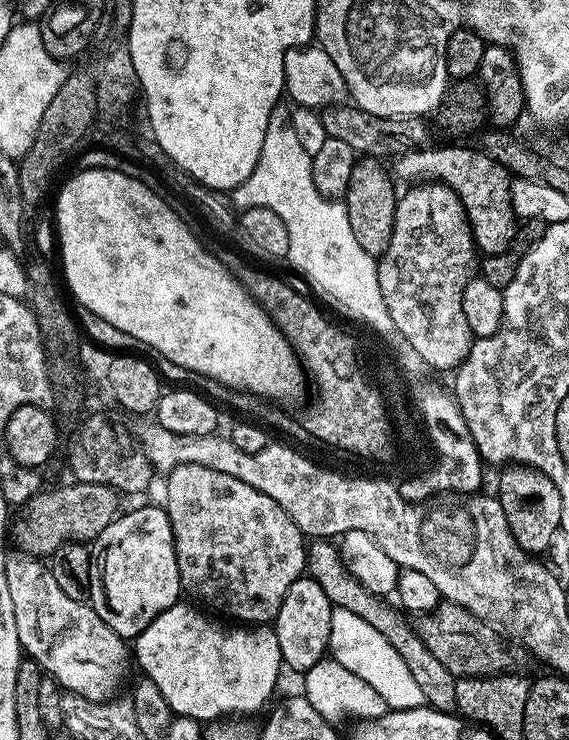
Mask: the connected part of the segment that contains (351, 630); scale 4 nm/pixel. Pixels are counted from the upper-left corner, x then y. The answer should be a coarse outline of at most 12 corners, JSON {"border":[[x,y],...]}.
{"border":[[333,607],[328,652],[391,699],[417,699],[406,662],[350,610]]}

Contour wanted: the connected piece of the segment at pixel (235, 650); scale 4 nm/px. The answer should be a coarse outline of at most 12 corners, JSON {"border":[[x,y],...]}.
{"border":[[170,605],[135,637],[177,717],[269,707],[275,627]]}

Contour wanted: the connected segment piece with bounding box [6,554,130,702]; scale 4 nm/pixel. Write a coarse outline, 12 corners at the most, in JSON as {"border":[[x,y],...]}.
{"border":[[9,555],[20,647],[64,692],[111,701],[125,637],[43,559]]}

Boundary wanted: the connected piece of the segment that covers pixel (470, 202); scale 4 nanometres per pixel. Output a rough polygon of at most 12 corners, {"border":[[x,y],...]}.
{"border":[[479,147],[406,152],[395,175],[453,188],[472,239],[500,256],[516,236],[507,168]]}

